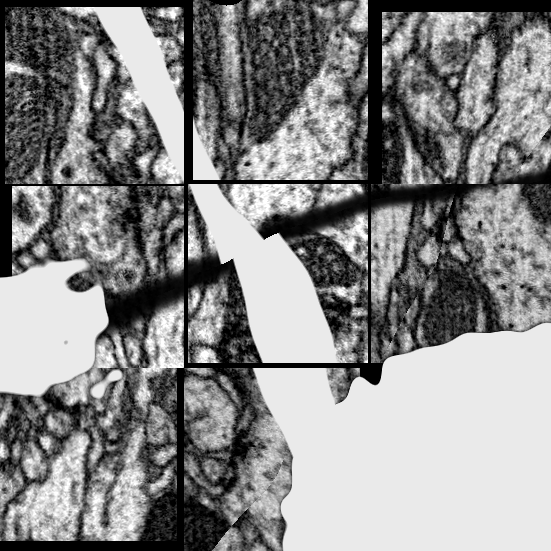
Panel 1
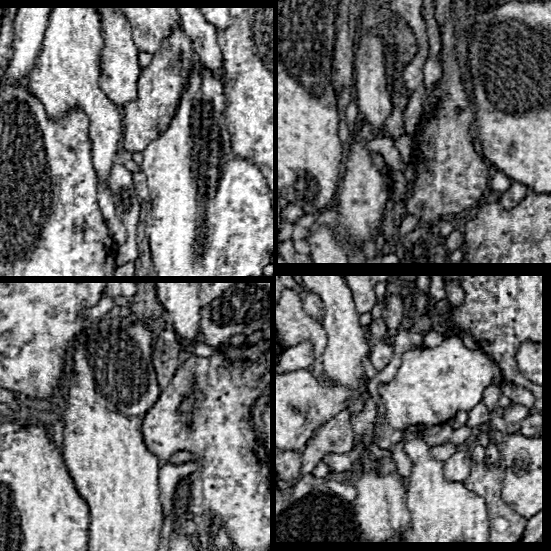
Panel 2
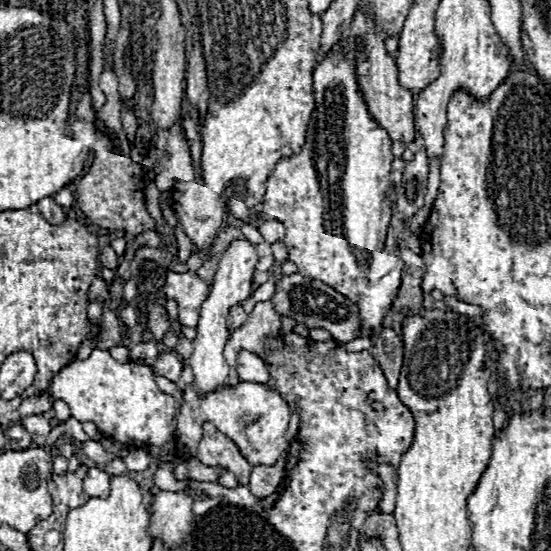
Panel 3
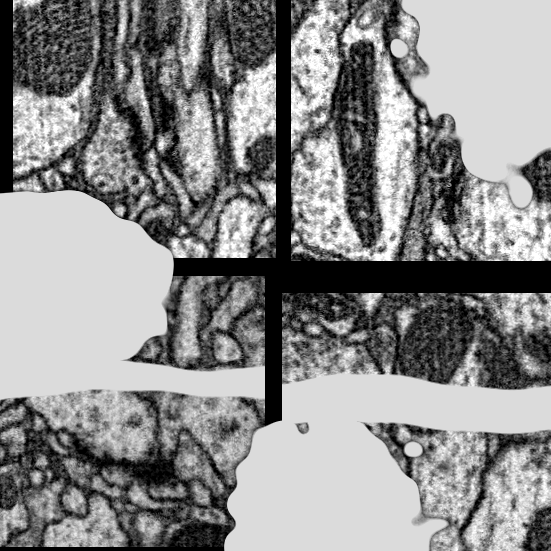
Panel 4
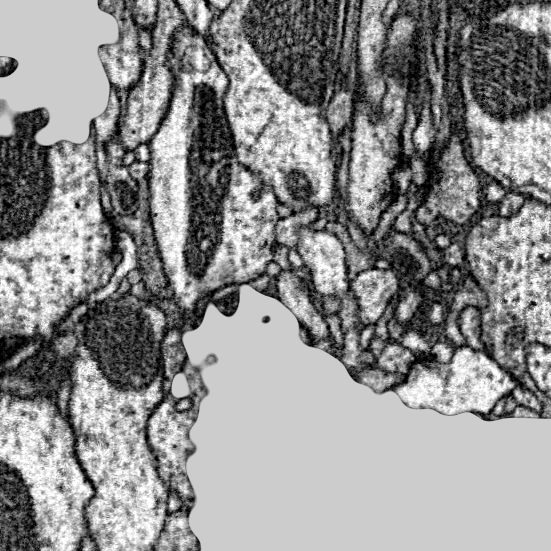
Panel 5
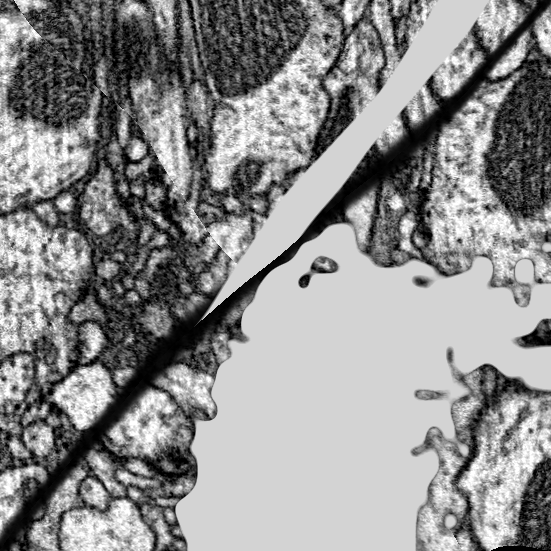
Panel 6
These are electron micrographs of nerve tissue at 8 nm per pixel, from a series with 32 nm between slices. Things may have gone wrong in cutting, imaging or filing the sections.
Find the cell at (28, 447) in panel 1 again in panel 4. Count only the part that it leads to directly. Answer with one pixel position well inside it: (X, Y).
(74, 500)

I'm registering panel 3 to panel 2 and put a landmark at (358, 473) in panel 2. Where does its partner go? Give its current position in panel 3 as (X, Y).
(194, 486)

